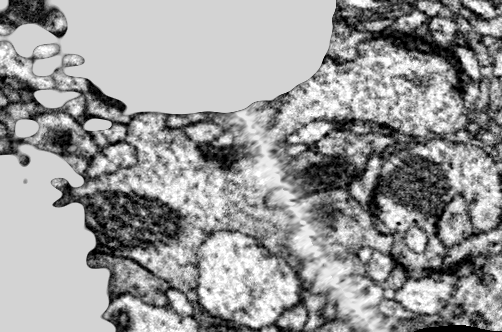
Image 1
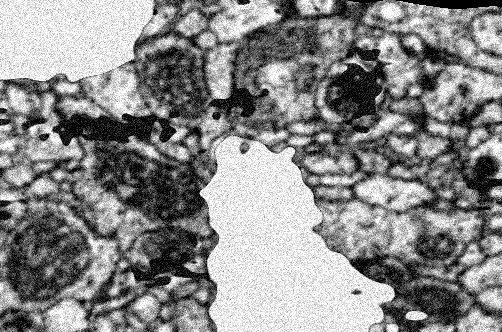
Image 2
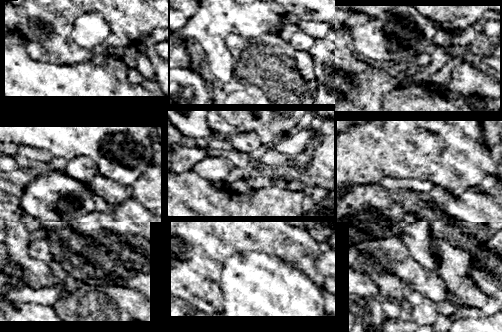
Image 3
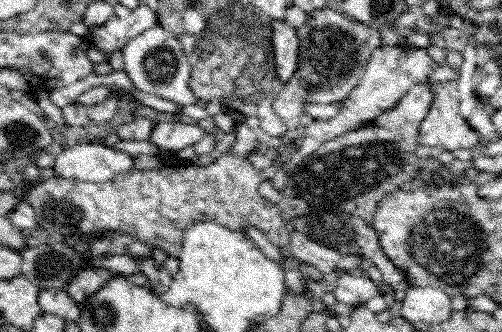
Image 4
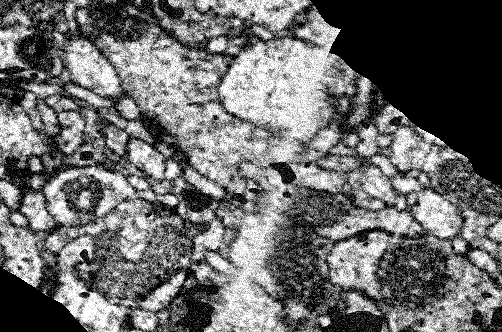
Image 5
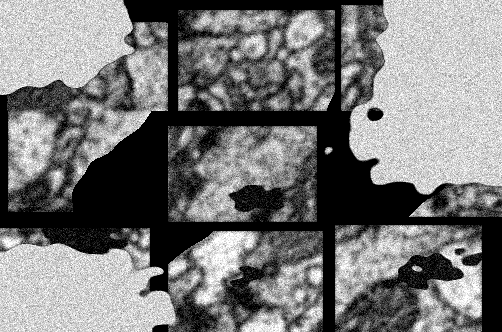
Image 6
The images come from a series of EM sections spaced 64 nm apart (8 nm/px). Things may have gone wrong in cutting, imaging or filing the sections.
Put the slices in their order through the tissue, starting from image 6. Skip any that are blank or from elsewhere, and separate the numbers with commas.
6, 1, 3, 5, 4, 2

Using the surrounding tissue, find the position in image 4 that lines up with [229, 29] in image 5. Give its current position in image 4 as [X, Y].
[157, 286]

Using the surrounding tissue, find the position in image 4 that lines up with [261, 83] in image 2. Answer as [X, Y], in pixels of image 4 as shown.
[243, 58]

